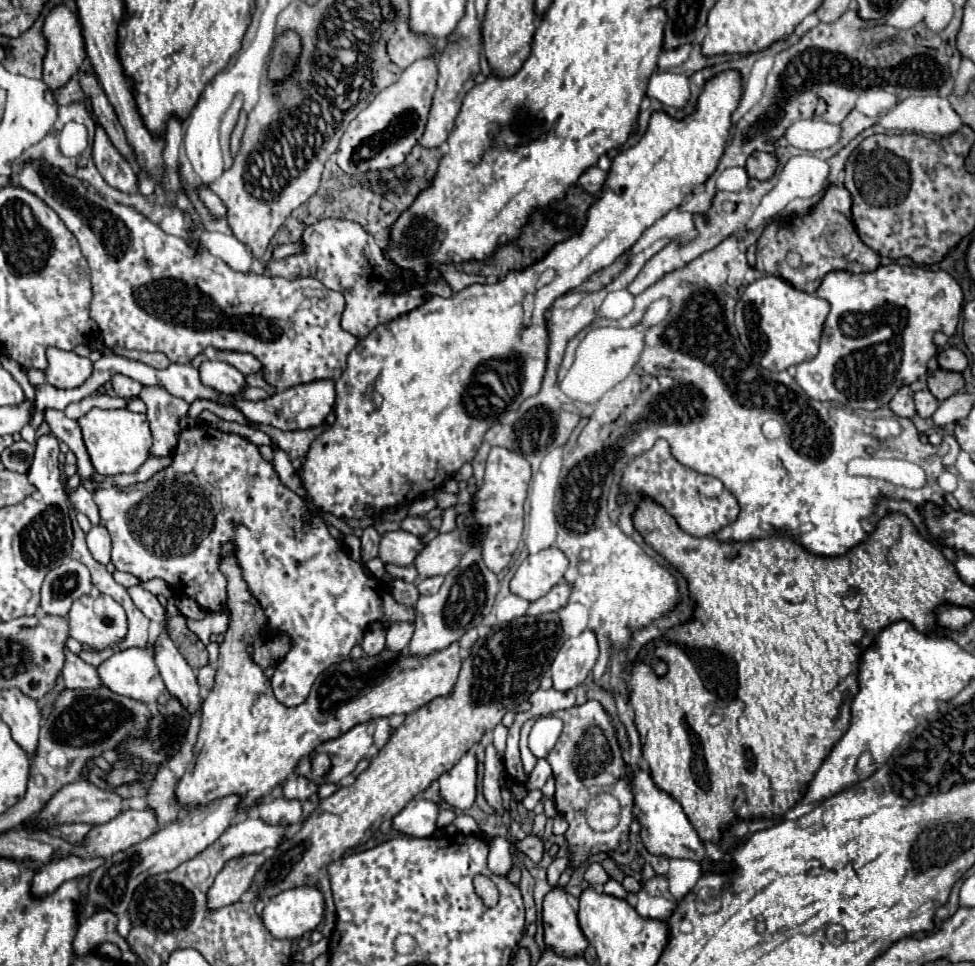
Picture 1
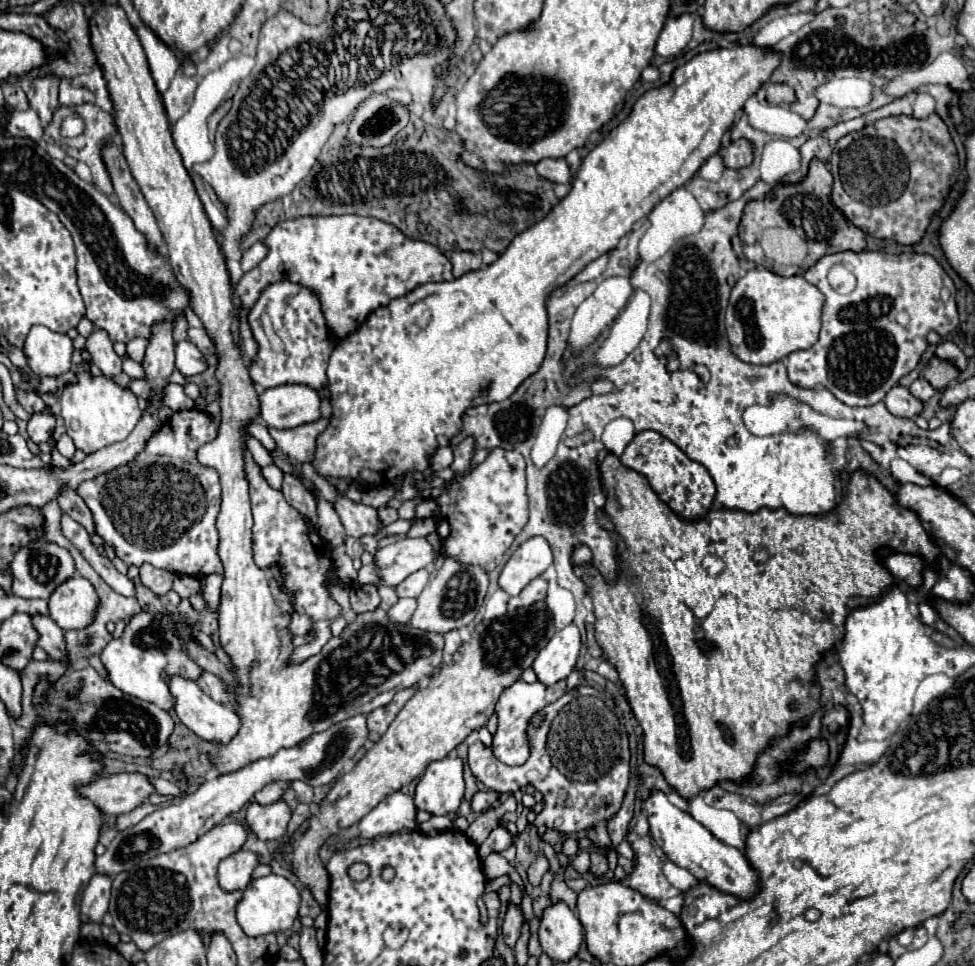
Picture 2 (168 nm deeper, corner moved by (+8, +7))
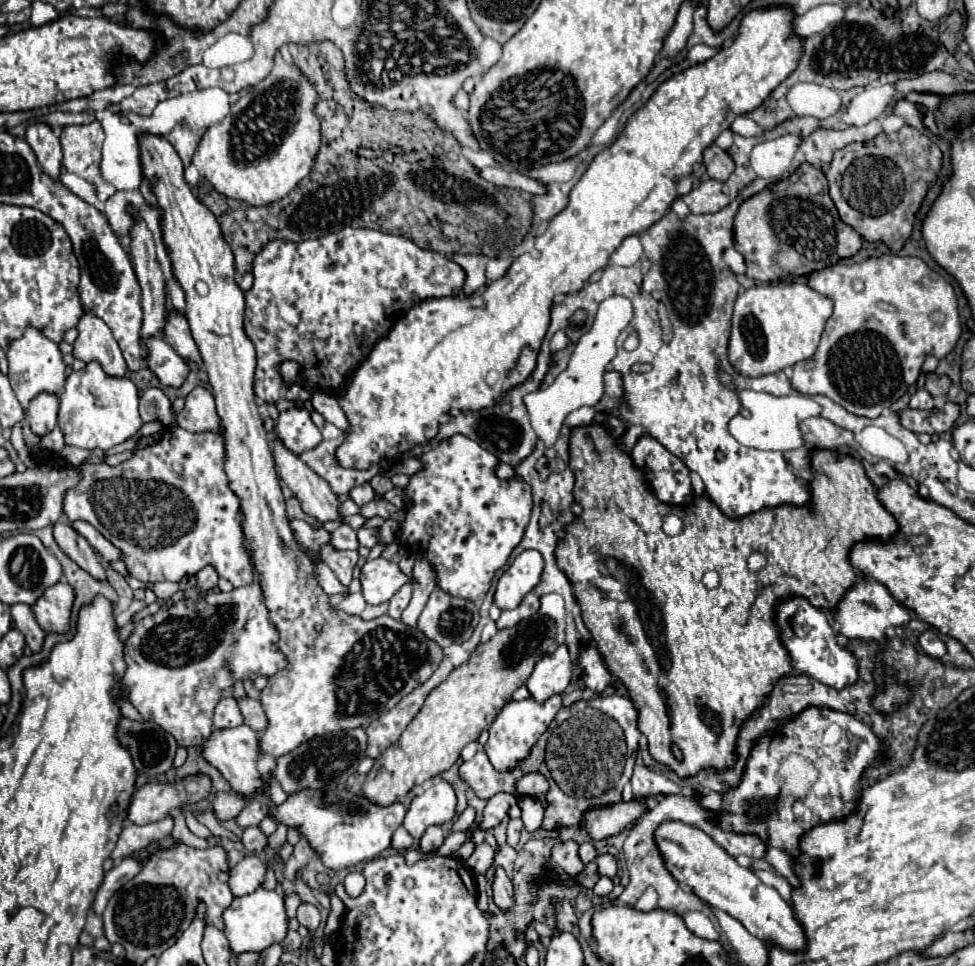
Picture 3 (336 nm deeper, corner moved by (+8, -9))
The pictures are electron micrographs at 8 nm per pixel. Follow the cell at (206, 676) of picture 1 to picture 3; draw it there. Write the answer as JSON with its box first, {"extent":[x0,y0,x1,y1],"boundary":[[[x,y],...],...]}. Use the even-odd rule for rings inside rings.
{"extent":[214,696,244,728],"boundary":[[[232,696],[222,698],[216,704],[216,708],[214,708],[214,726],[216,728],[234,728],[234,726],[240,726],[242,722],[244,722],[244,718]]]}

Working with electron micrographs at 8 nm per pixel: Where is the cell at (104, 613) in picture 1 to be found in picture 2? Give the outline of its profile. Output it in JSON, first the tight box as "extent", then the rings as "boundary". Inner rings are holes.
{"extent":[48,574,98,630],"boundary":[[[76,574],[70,580],[62,582],[50,594],[48,616],[62,630],[84,628],[92,622],[96,606],[98,606],[98,596],[94,592],[94,586],[86,578]]]}

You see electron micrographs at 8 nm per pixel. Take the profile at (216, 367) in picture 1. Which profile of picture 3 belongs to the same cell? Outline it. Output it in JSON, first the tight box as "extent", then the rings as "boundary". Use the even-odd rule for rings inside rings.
{"extent":[146,338,190,388],"boundary":[[[164,338],[148,340],[148,352],[150,356],[146,360],[146,366],[158,376],[162,384],[180,388],[186,382],[190,368],[186,360],[178,356],[178,352]]]}

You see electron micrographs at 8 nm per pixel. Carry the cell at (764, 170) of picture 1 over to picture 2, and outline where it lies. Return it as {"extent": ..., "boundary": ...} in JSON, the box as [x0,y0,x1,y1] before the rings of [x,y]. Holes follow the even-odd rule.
{"extent":[718,138,752,168],"boundary":[[[744,138],[732,140],[728,146],[722,146],[718,152],[726,164],[726,168],[744,168],[752,162],[752,144]]]}

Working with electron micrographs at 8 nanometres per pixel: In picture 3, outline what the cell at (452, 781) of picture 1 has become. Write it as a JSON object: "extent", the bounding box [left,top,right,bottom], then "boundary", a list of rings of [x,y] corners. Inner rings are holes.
{"extent":[404,780,456,840],"boundary":[[[436,780],[424,794],[416,796],[404,818],[404,828],[420,840],[424,830],[432,824],[442,826],[456,816],[456,792],[446,780]]]}

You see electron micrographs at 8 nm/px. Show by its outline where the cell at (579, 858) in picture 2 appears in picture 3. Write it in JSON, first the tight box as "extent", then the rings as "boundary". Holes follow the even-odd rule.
{"extent":[552,842,584,876],"boundary":[[[576,842],[558,844],[552,850],[552,862],[558,870],[566,872],[568,876],[578,876],[584,870],[584,864],[578,858],[578,844]]]}

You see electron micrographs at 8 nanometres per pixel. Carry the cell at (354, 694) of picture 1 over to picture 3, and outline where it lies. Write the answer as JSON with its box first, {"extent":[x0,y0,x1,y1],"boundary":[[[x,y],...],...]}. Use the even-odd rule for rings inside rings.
{"extent":[140,134,444,758],"boundary":[[[140,134],[140,166],[144,182],[148,184],[150,192],[156,196],[156,208],[162,210],[160,226],[162,226],[162,240],[168,250],[168,258],[172,262],[174,278],[180,282],[186,294],[186,320],[190,324],[192,336],[196,346],[202,354],[204,366],[208,370],[210,386],[216,398],[216,410],[220,416],[220,434],[224,440],[224,472],[228,478],[230,490],[240,498],[240,512],[242,512],[242,534],[244,534],[244,548],[250,554],[250,564],[254,576],[262,588],[262,600],[268,608],[268,620],[278,630],[278,644],[276,648],[286,656],[288,664],[284,670],[276,672],[268,678],[266,688],[260,692],[260,704],[266,712],[268,726],[260,736],[258,748],[260,754],[270,754],[274,758],[290,754],[300,744],[326,736],[340,730],[352,728],[366,728],[378,714],[392,710],[406,694],[414,688],[424,684],[434,670],[440,666],[444,652],[422,636],[418,628],[410,628],[400,620],[390,618],[388,614],[362,620],[358,616],[348,616],[342,610],[332,610],[326,592],[314,578],[314,564],[312,560],[298,548],[292,530],[288,526],[286,504],[280,490],[280,482],[276,476],[276,466],[272,452],[268,448],[268,432],[264,430],[264,422],[258,414],[256,394],[252,388],[254,372],[256,372],[256,352],[254,344],[250,344],[244,328],[242,328],[242,312],[244,312],[244,296],[234,280],[234,256],[230,246],[226,244],[220,224],[216,222],[214,214],[192,196],[190,186],[184,180],[182,160],[172,148],[172,144],[156,134]]]}

